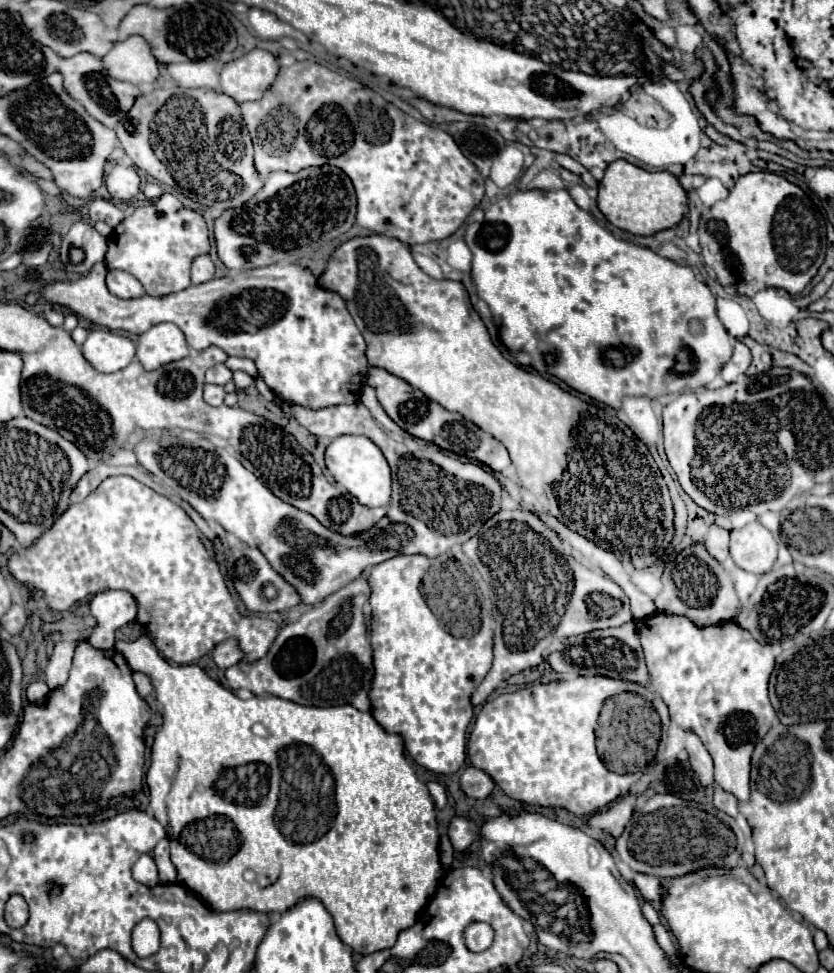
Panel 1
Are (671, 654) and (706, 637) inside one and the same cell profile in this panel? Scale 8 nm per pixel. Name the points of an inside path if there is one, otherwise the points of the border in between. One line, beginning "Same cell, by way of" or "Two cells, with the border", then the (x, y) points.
Same cell, by way of (701, 647)

